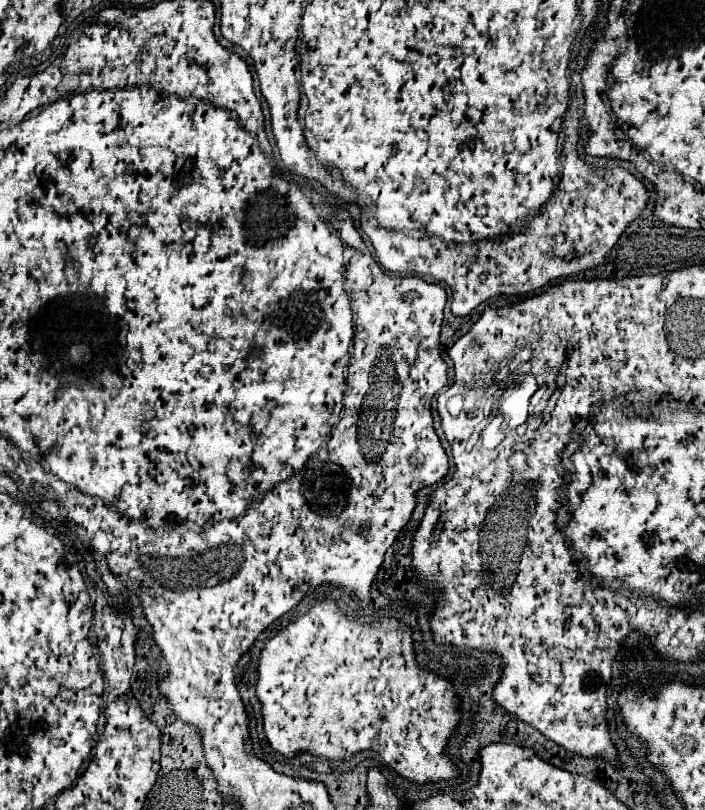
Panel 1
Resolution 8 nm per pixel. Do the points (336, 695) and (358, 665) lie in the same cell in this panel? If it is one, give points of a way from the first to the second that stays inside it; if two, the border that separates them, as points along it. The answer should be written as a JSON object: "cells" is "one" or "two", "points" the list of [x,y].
{"cells":"one","points":[[338,692]]}

